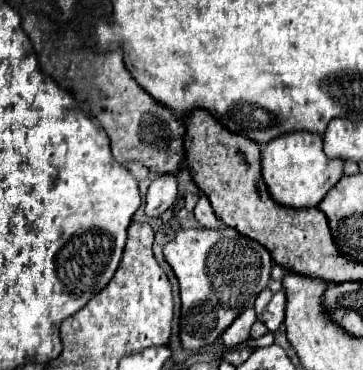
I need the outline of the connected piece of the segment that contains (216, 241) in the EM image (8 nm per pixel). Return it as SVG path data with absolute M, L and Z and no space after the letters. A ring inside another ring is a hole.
M228 226L216 230L180 230L176 238L164 246L164 258L180 282L180 338L186 350L200 350L202 346L214 344L244 308L254 306L254 298L270 282L270 252L256 240ZM224 288L228 290L226 294Z

